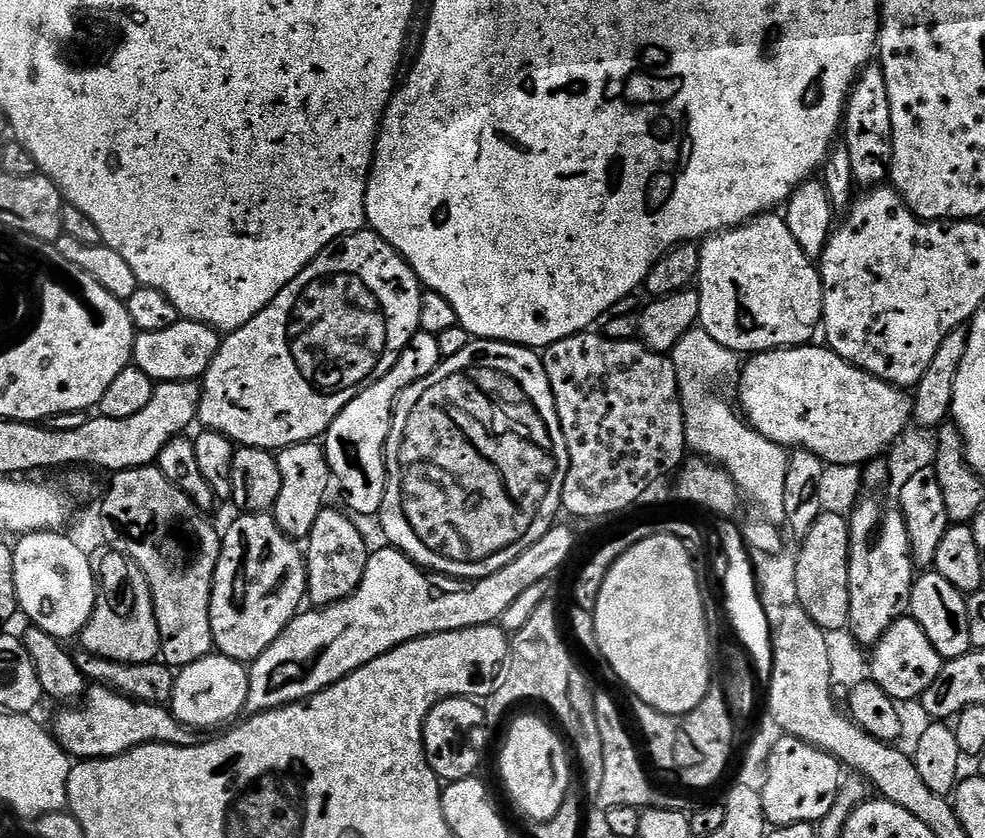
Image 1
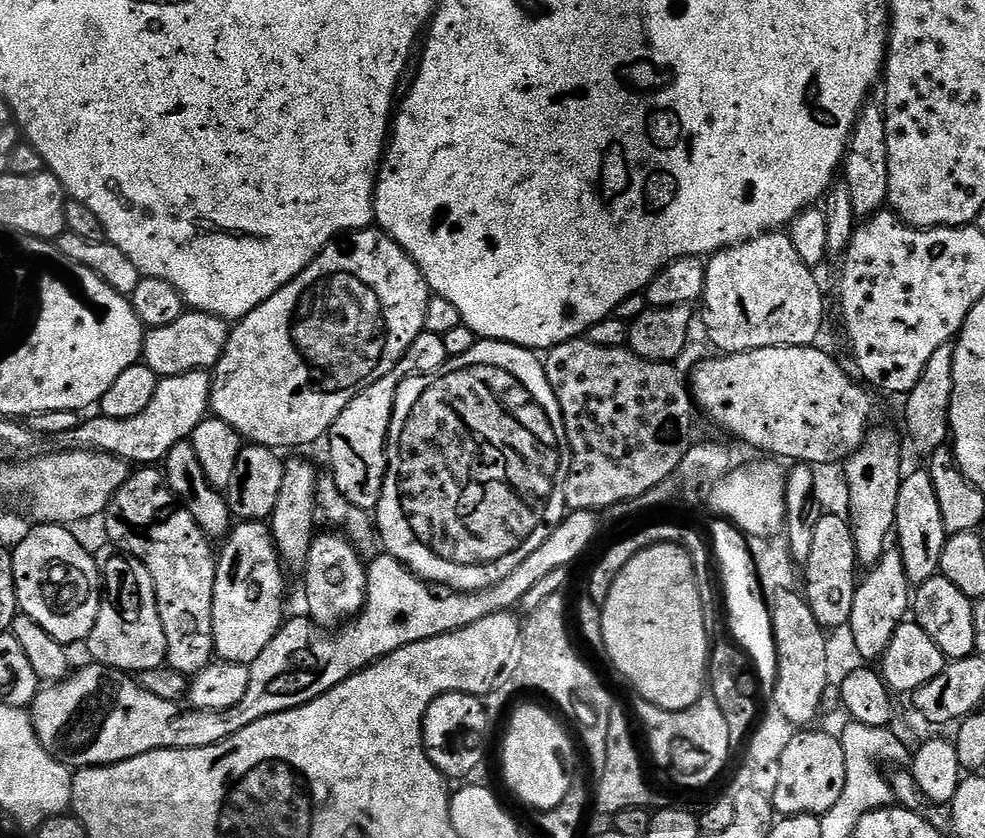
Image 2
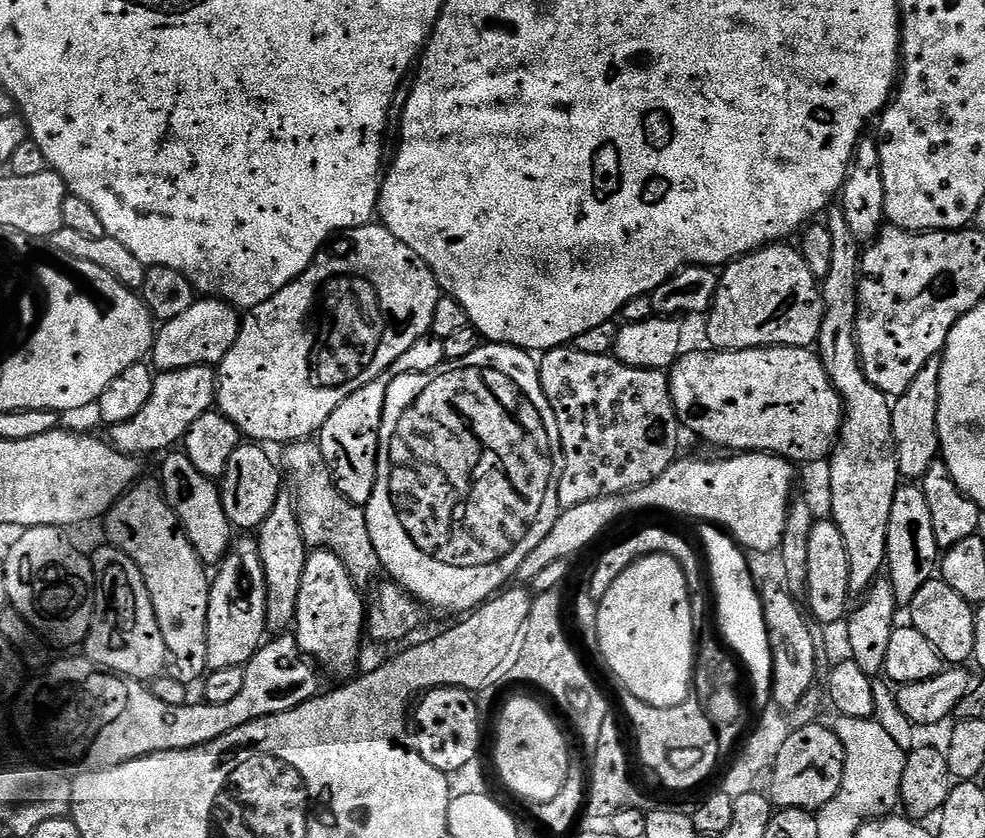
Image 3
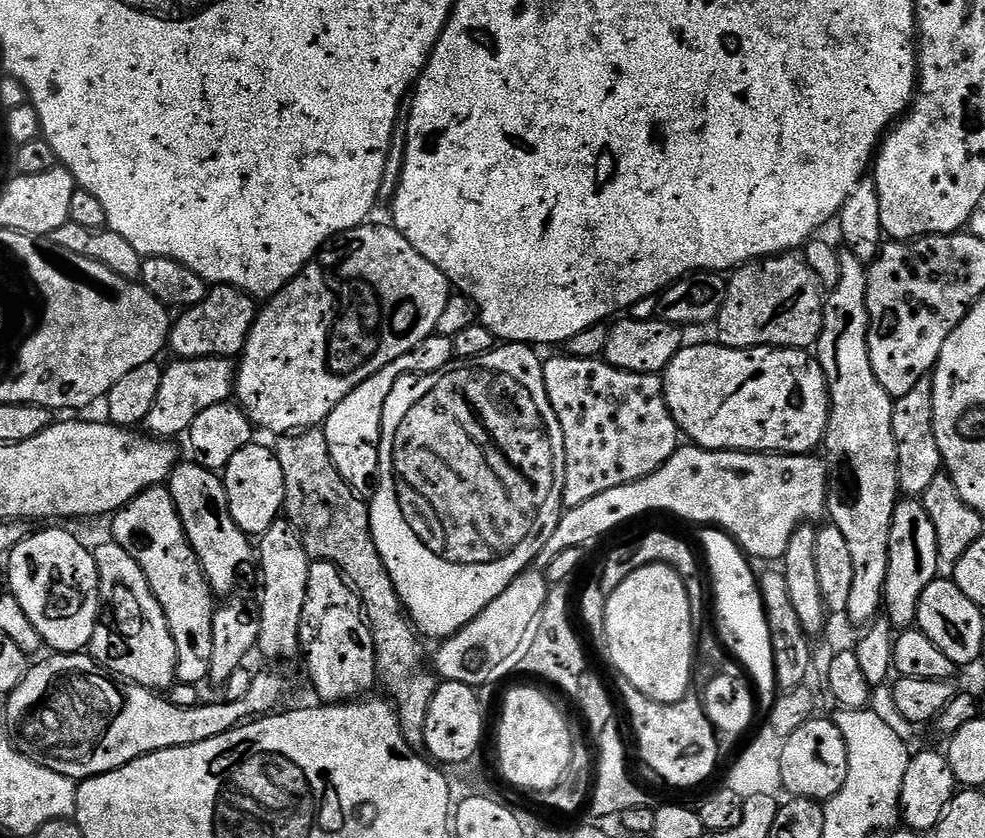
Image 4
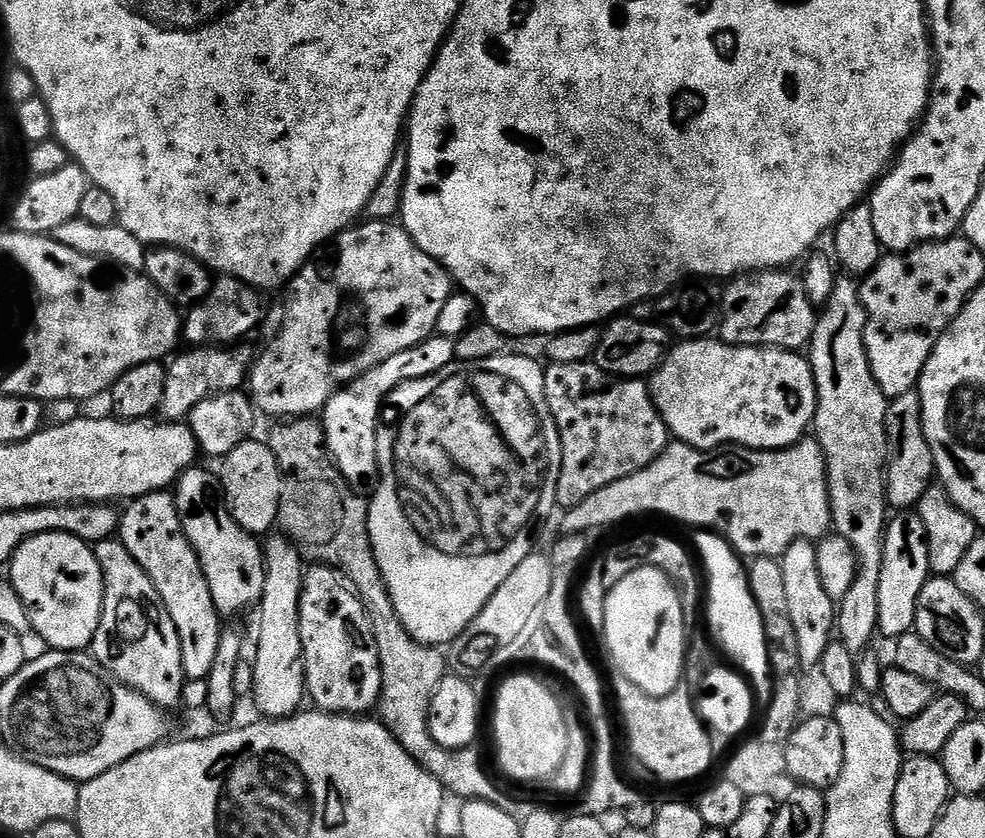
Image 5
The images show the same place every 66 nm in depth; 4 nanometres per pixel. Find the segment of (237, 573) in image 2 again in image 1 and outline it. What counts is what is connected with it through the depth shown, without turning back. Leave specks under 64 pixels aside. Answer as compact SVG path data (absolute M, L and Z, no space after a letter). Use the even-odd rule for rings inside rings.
M245 512L243 514L237 515L237 520L233 522L232 525L229 526L228 529L223 529L222 539L220 542L220 557L218 558L218 566L214 570L214 582L212 583L212 597L210 598L210 630L212 631L212 643L214 645L215 651L219 653L219 655L225 656L226 658L234 658L235 660L239 660L241 662L251 662L257 660L262 653L264 653L267 648L274 642L274 638L278 638L278 634L282 634L282 630L286 630L286 626L290 621L293 620L296 615L301 611L302 605L300 603L305 603L306 597L308 595L308 566L306 563L305 553L302 551L301 545L297 543L297 541L292 540L283 532L278 526L278 522L276 521L276 517L269 514L268 512Z

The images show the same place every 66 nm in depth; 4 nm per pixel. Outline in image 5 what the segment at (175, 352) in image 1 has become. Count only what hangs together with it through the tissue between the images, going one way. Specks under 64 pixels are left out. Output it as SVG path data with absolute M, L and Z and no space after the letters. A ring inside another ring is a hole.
M220 276L213 283L210 294L199 304L187 309L182 320L182 336L192 346L220 346L225 342L236 342L239 336L248 336L261 327L266 315L266 304L260 301L257 289L243 284L232 276Z

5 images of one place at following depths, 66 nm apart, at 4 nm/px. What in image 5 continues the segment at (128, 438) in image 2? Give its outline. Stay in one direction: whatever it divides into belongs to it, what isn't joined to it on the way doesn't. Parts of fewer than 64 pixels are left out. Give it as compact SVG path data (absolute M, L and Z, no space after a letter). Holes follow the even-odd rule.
M196 346L188 350L192 352L181 351L171 361L173 364L167 365L166 386L160 399L159 415L168 422L184 422L198 402L220 396L223 392L243 389L250 375L254 352L253 349L251 352L248 348L236 347L240 346Z

